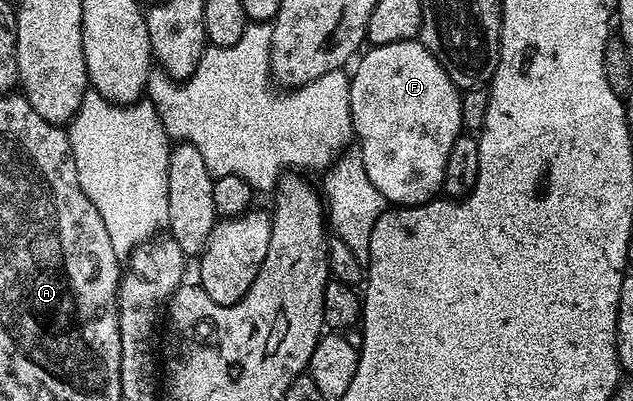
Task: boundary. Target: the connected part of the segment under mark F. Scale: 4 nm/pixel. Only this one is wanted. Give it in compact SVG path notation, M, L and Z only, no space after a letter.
M417 39L392 42L391 44L375 44L367 47L361 53L361 56L357 63L353 65L353 68L355 67L354 72L352 71L350 76L350 113L354 123L356 146L364 154L364 170L368 170L368 179L372 181L372 186L376 186L376 190L380 190L380 194L391 205L409 206L411 204L427 204L427 202L435 199L442 192L444 166L448 166L448 153L452 150L452 142L456 142L456 138L463 135L464 132L462 119L460 118L463 93L452 82L452 78L448 78L444 66L440 66L438 59Z

